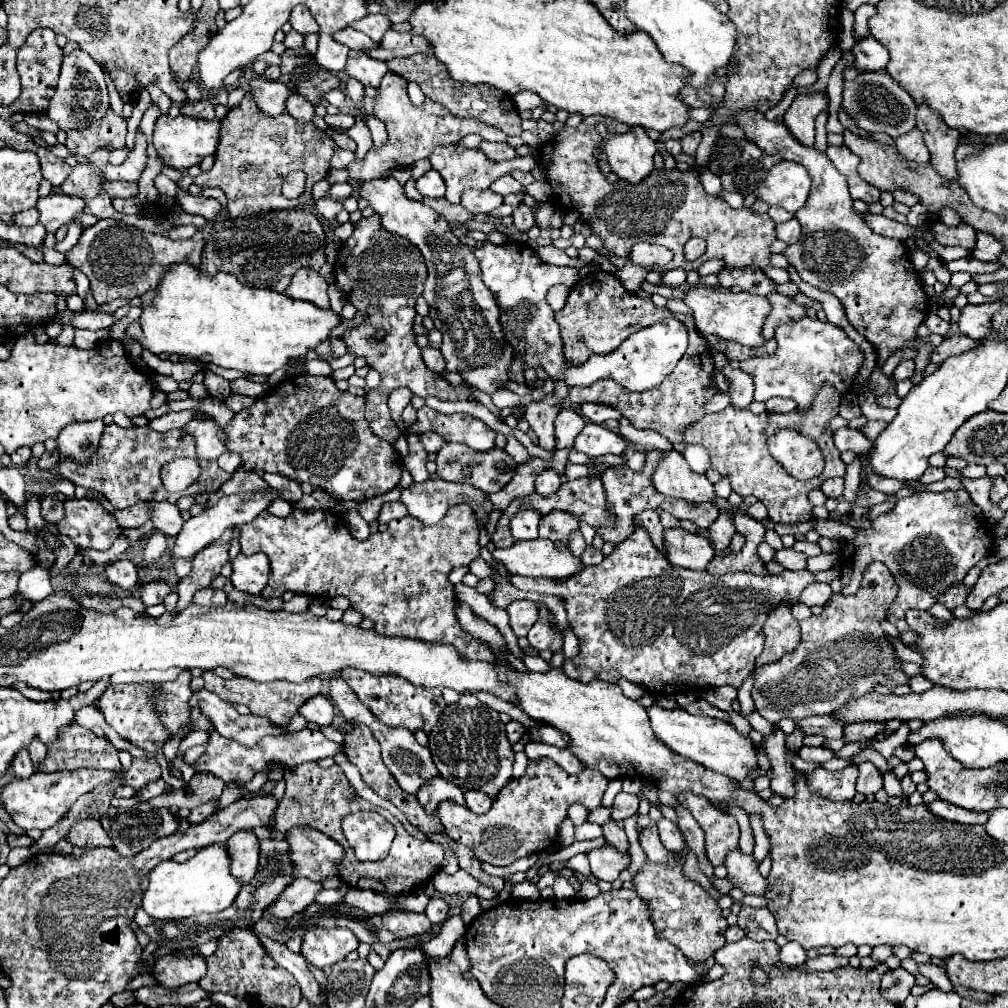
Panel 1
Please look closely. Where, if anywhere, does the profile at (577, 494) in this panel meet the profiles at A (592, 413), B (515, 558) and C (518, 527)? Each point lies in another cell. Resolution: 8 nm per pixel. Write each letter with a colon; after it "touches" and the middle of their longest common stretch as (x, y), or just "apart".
A: apart
B: touches (506, 547)
C: touches (515, 514)

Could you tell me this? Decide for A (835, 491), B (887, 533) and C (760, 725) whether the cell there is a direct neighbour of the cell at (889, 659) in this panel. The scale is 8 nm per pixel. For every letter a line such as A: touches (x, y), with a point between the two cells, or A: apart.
A: apart
B: touches (891, 576)
C: touches (764, 718)

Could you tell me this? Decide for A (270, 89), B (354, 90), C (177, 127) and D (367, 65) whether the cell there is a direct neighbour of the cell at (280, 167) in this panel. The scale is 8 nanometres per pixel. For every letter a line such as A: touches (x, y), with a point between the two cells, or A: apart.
A: touches (260, 108)
B: apart
C: touches (218, 137)
D: apart

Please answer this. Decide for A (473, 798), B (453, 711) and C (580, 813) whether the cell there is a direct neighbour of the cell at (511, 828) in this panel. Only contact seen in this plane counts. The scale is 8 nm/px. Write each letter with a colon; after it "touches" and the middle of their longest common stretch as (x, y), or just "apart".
A: touches (476, 812)
B: touches (503, 787)
C: touches (578, 803)

